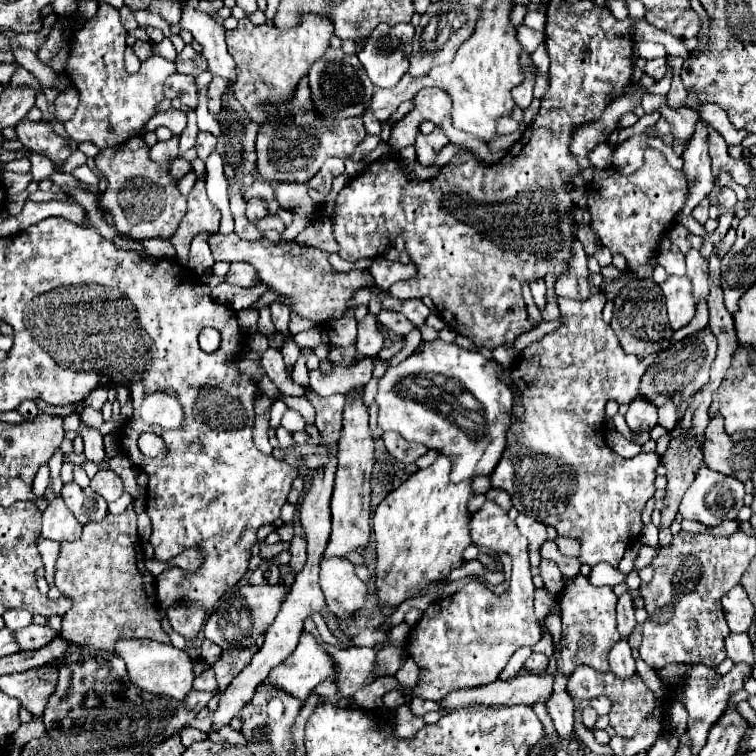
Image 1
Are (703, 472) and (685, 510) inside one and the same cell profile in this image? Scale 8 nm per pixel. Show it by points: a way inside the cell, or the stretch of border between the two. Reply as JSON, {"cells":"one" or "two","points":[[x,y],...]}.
{"cells":"one","points":[[700,491]]}

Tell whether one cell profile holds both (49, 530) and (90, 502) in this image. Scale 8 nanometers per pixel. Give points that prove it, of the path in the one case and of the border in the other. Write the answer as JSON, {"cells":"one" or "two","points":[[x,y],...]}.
{"cells":"two","points":[[59,496],[64,500],[66,507],[68,507],[68,509],[72,511],[74,517],[76,517],[76,519],[78,519],[78,521],[83,526]]}

